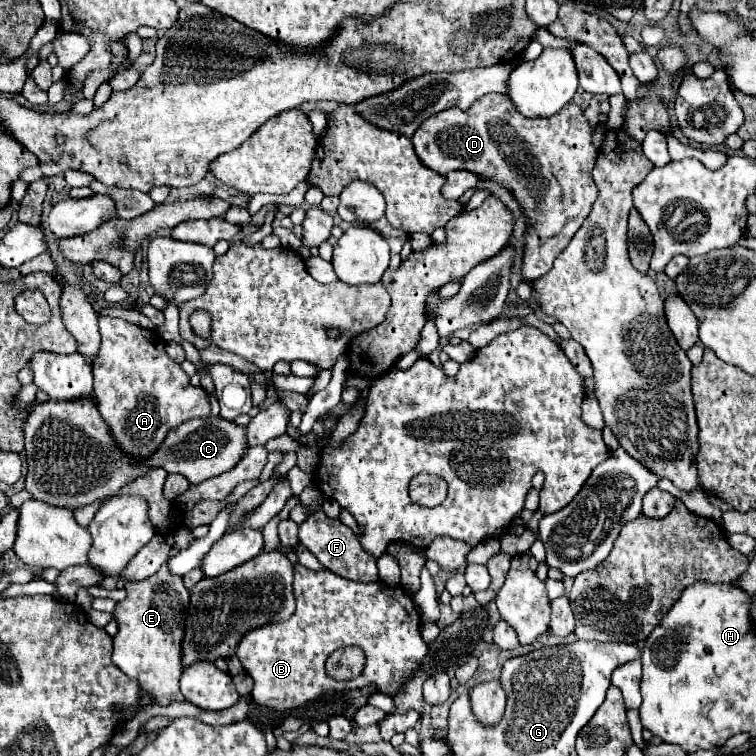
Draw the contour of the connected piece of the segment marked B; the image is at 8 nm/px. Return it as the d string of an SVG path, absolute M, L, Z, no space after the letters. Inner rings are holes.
M295 564L293 570L293 594L297 600L297 608L293 616L285 622L273 622L259 628L249 630L241 642L237 644L237 658L243 664L245 672L253 678L255 686L251 692L253 702L275 708L275 710L293 710L311 702L327 692L341 692L341 690L355 690L363 686L375 686L381 694L395 698L405 684L413 680L421 660L429 652L427 642L421 638L421 616L415 608L413 596L403 586L389 586L387 582L353 582L345 580L343 576L335 576L331 570L309 570L303 564ZM343 646L361 646L365 650L365 668L363 674L349 682L337 682L323 672L323 660L327 658L329 650L337 650Z

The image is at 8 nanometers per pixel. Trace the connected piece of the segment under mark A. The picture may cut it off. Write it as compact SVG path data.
M99 316L99 332L101 332L101 348L97 358L93 360L93 378L95 378L93 394L101 418L109 426L109 434L121 452L125 452L133 460L145 460L153 456L157 448L165 442L169 430L181 426L191 418L201 418L211 414L205 390L191 386L189 376L181 370L177 362L173 362L167 356L165 340L157 332L109 316Z

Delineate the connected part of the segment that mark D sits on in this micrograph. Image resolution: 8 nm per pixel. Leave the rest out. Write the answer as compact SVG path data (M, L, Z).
M485 94L465 112L449 108L427 118L413 134L413 146L419 160L437 174L471 170L481 178L503 184L515 194L531 224L523 276L537 280L553 268L555 258L581 228L597 200L591 172L599 152L589 140L591 132L593 128L587 124L583 110L573 102L549 120L525 120L525 116L513 112L513 104L509 104L505 94Z

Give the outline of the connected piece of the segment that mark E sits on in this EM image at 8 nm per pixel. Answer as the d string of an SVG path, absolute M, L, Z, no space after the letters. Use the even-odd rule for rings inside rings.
M167 566L147 580L125 584L127 598L117 604L119 632L113 638L113 664L129 678L137 680L143 694L151 696L153 704L169 706L183 702L179 678L183 672L183 636L189 608L189 592L181 576L171 576Z

